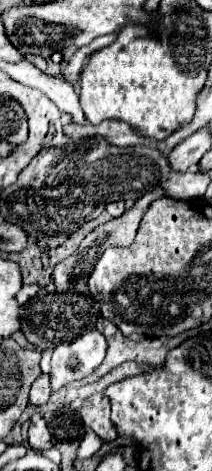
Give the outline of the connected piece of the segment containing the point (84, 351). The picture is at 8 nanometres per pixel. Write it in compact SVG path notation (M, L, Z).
M92 329L72 343L58 345L52 353L52 391L90 375L104 361L106 347L106 337L98 329Z

